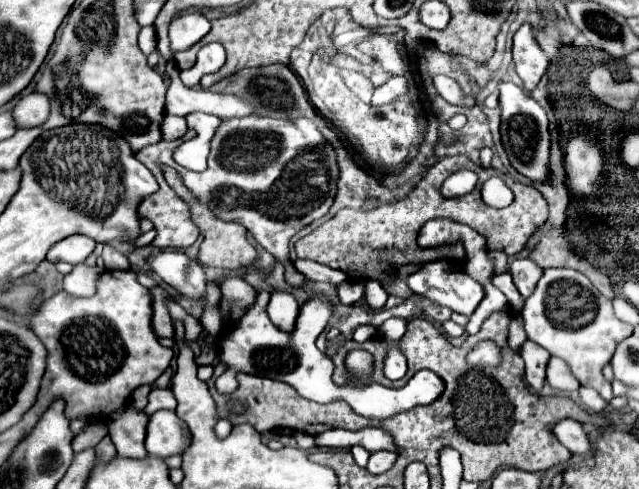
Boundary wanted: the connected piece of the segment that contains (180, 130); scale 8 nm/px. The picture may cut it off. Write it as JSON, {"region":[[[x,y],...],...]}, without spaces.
{"region":[[[164,116],[160,124],[160,134],[164,140],[176,140],[186,132],[186,120],[178,116]]]}

